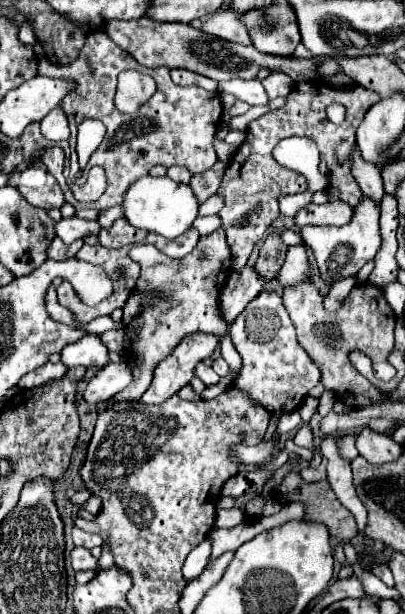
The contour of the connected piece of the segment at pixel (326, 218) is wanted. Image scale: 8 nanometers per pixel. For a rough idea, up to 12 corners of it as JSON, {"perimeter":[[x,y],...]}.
{"perimeter":[[309,202],[295,226],[343,226],[353,208],[347,202]]}

